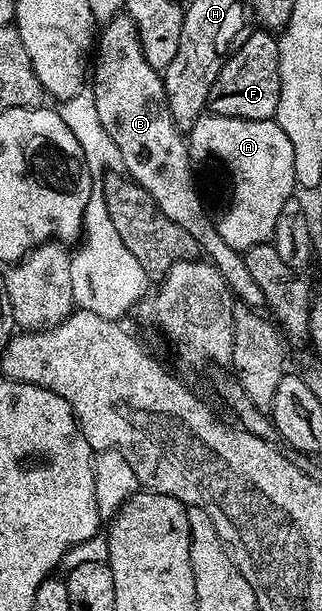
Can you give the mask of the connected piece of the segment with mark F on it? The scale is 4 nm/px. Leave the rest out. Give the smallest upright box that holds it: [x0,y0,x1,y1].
[207,30,279,119]

